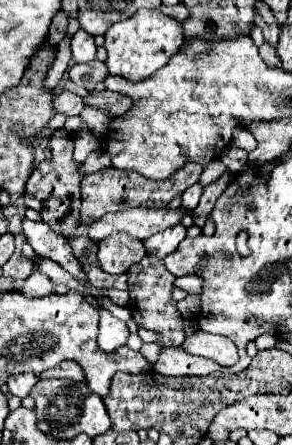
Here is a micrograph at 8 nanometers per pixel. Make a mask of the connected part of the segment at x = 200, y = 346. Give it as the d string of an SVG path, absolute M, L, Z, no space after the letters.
M199 331L199 333L193 333L191 337L187 337L181 347L193 355L217 359L219 365L227 365L227 367L239 359L235 343L221 335L211 335L211 333Z

